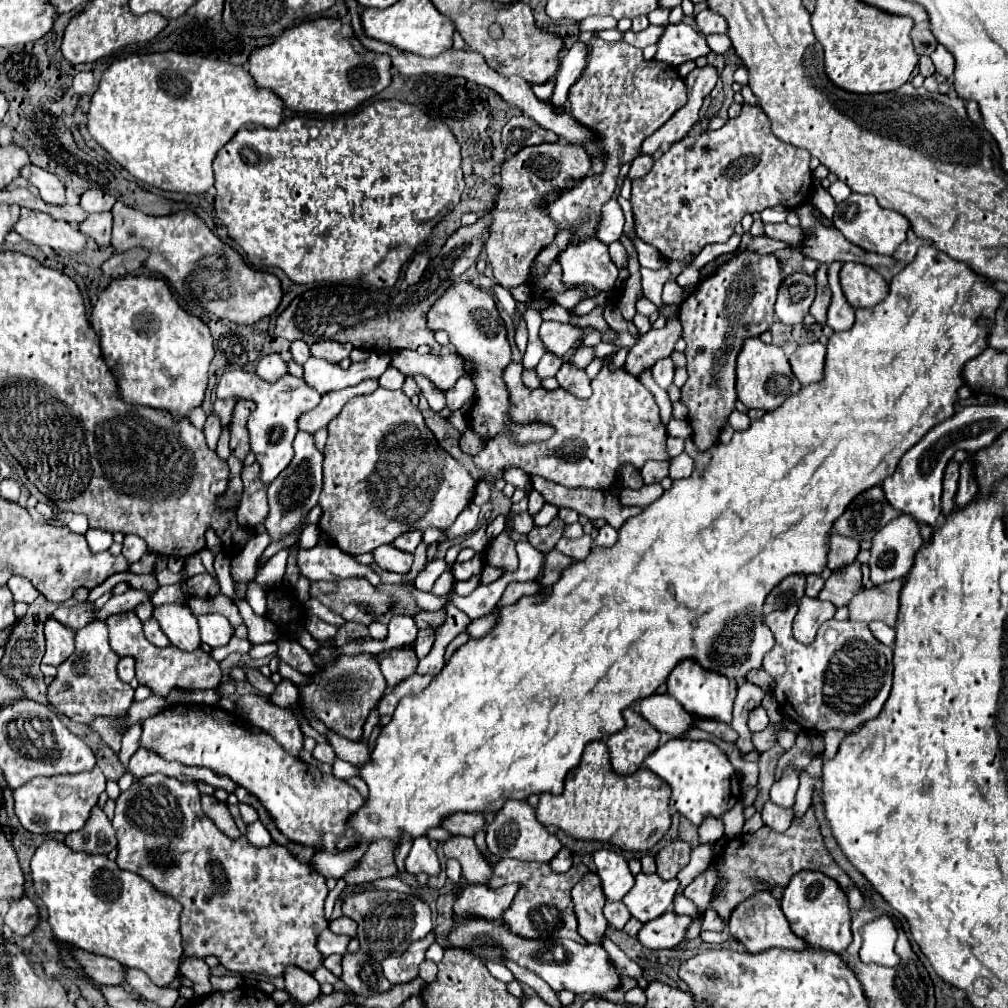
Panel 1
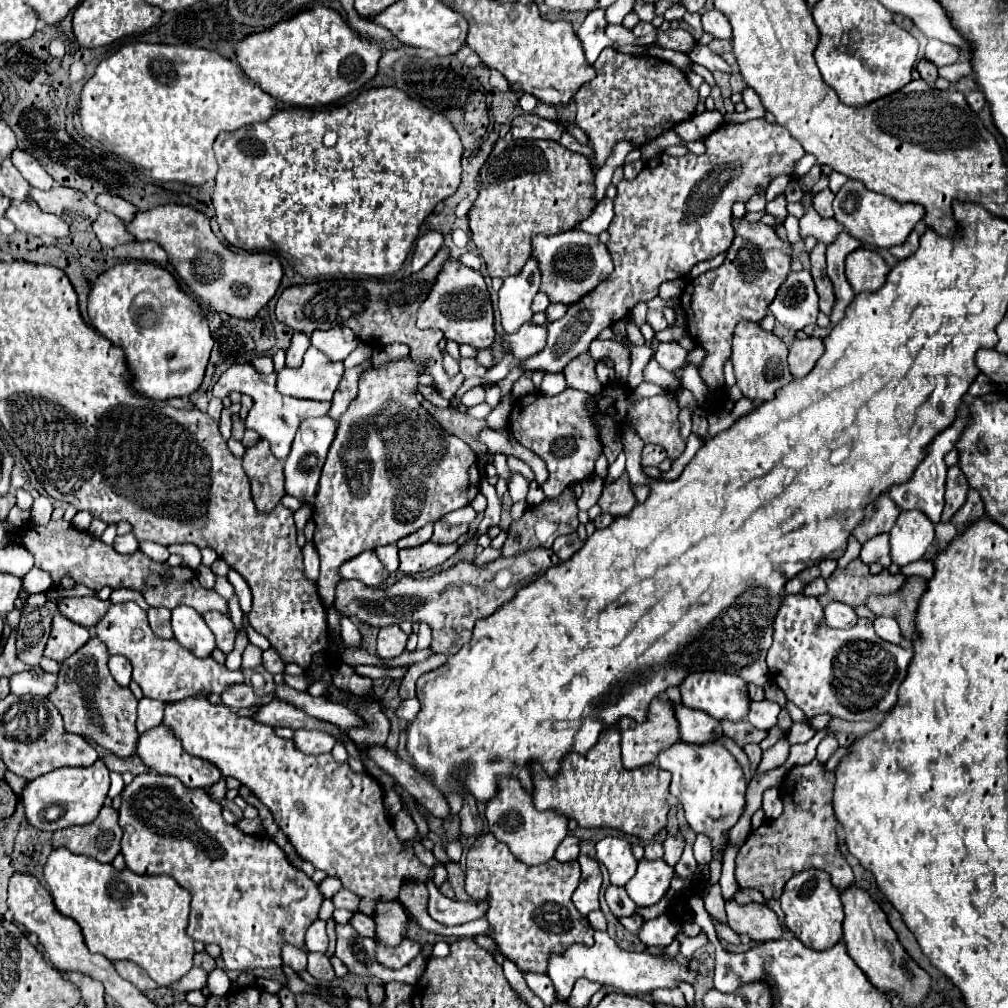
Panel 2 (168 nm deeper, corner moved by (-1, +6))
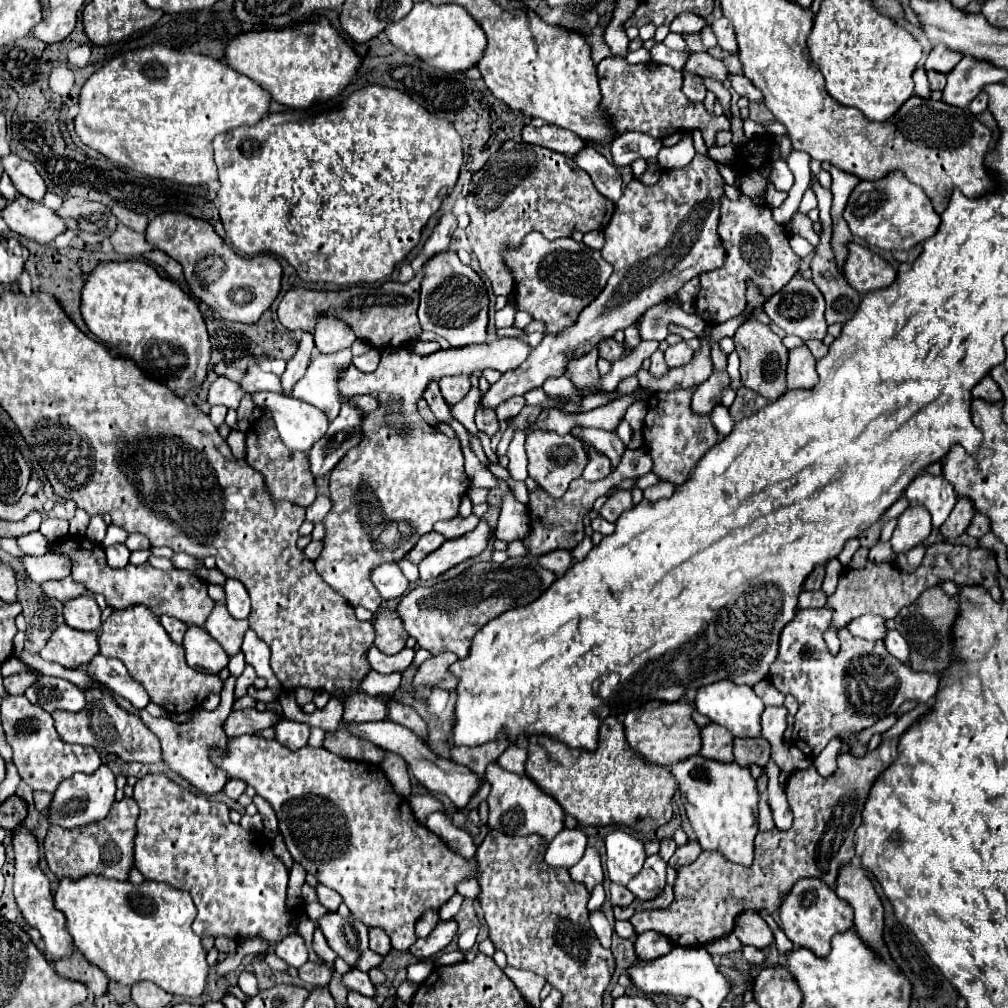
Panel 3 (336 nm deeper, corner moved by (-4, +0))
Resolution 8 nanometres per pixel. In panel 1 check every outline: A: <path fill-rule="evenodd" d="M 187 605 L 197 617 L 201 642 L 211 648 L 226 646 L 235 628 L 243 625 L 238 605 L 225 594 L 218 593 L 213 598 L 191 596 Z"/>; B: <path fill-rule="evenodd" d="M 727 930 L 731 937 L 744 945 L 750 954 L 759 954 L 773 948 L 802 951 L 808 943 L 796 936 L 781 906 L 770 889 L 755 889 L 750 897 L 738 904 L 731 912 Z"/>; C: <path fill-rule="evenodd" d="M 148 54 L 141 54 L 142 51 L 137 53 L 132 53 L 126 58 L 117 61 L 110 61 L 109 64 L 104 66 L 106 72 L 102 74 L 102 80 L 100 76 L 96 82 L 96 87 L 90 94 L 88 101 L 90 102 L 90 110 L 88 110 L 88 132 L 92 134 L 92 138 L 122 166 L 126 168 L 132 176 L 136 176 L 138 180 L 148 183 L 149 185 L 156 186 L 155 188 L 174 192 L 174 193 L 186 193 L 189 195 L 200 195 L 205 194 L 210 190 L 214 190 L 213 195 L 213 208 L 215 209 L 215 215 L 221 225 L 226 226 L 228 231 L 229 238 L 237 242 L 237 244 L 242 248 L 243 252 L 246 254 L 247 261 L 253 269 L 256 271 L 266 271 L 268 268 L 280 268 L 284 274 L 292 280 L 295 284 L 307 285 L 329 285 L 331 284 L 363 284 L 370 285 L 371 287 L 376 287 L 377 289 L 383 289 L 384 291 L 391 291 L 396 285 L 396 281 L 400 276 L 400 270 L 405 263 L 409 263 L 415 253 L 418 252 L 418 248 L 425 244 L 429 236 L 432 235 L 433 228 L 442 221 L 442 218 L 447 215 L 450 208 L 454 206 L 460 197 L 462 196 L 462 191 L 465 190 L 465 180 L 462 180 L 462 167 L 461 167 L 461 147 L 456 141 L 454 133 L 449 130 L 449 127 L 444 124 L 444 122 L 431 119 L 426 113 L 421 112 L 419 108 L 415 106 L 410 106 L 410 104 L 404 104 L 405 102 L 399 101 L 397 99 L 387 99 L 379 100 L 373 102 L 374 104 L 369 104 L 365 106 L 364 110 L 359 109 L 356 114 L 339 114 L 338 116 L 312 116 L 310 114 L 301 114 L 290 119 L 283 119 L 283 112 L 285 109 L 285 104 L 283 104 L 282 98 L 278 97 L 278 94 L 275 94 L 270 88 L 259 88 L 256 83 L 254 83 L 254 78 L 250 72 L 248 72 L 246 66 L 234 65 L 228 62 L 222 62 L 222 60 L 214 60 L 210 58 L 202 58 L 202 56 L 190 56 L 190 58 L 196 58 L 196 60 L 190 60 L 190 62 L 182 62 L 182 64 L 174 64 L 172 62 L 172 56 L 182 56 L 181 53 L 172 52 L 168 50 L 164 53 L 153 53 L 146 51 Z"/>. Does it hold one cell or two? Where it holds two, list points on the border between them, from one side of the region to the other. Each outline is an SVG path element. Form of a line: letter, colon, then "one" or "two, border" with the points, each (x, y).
A: two, border (197, 617), (201, 613), (220, 613), (234, 628)
B: one
C: two, border (283, 119), (272, 128), (259, 124), (241, 126), (212, 161), (213, 189)

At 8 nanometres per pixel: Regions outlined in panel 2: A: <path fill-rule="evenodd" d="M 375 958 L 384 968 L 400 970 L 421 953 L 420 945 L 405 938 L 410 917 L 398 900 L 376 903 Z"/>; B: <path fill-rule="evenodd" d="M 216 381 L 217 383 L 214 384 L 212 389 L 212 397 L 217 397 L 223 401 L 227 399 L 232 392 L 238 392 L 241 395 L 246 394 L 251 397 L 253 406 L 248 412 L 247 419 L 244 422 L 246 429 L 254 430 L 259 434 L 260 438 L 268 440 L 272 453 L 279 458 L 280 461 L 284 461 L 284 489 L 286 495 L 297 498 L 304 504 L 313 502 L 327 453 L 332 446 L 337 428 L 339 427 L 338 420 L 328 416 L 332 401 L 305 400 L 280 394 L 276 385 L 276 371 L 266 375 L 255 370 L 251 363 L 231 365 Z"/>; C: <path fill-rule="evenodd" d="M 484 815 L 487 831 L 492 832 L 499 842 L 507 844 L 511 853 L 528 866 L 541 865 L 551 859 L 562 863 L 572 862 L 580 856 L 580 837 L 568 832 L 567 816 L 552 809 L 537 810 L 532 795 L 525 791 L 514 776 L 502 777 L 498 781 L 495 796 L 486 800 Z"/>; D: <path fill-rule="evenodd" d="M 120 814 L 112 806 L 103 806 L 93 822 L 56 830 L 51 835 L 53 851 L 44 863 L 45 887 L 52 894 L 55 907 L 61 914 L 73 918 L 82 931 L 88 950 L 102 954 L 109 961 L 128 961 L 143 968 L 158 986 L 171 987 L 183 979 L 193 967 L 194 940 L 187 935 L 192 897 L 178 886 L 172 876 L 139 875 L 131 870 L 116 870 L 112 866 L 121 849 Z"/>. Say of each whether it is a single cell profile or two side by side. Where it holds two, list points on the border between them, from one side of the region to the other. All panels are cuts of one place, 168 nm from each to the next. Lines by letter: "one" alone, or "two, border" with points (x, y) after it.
A: two, border (405, 938), (396, 945), (384, 944), (381, 941), (376, 943)
B: two, border (327, 415), (308, 416), (298, 426), (289, 452), (284, 460)
C: two, border (568, 832), (554, 850), (554, 858)
D: two, border (53, 849), (61, 846), (66, 847), (74, 853), (89, 855), (103, 863), (110, 864)

